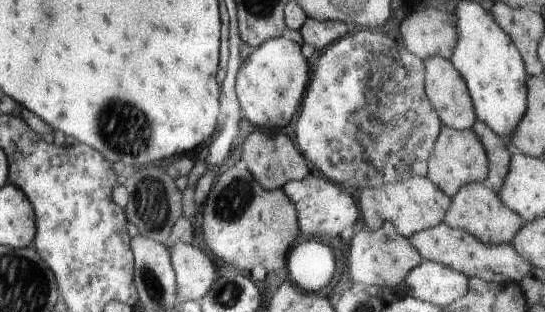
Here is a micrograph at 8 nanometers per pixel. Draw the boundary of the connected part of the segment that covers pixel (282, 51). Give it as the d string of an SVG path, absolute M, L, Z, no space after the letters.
M286 35L265 40L257 49L252 50L247 62L243 62L237 72L235 90L242 115L255 126L263 126L267 130L283 130L295 113L301 110L311 65L303 57L301 46Z

